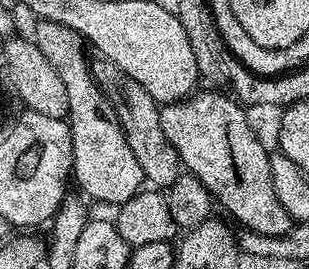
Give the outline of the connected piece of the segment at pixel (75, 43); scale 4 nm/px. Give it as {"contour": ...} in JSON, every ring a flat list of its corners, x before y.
{"contour":[[38,20,36,24,37,30,31,33,32,40,36,42,39,50,47,57,48,62,59,73,64,86,67,87,69,108,67,120,73,144,72,180,82,189,80,192,90,202,91,200,102,201,105,205,119,207,127,203,127,199,141,192,146,179,131,147,127,147,123,127,107,95,93,77,90,58,85,58,86,42,75,31,59,23]]}

